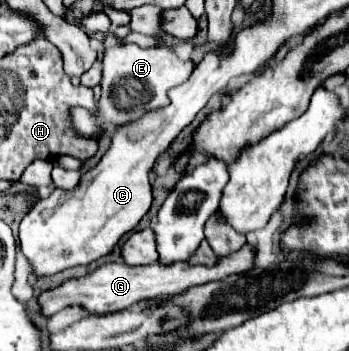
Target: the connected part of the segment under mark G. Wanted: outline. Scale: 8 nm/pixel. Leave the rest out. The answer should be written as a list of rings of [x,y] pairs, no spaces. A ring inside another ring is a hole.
[[[244,244],[240,252],[218,258],[218,262],[214,266],[204,266],[204,264],[188,264],[188,262],[174,262],[172,266],[160,266],[150,264],[150,266],[128,266],[128,264],[106,264],[102,268],[98,268],[96,272],[84,276],[84,278],[76,278],[76,280],[68,280],[58,288],[46,290],[40,296],[40,306],[42,306],[42,314],[44,316],[52,316],[68,306],[82,306],[92,314],[110,314],[110,312],[120,312],[124,308],[132,308],[134,304],[148,300],[148,298],[160,298],[160,296],[176,296],[182,294],[184,290],[192,288],[192,286],[200,286],[206,282],[214,282],[232,274],[240,274],[246,270],[252,270],[254,266],[254,258],[256,252],[250,244]]]

